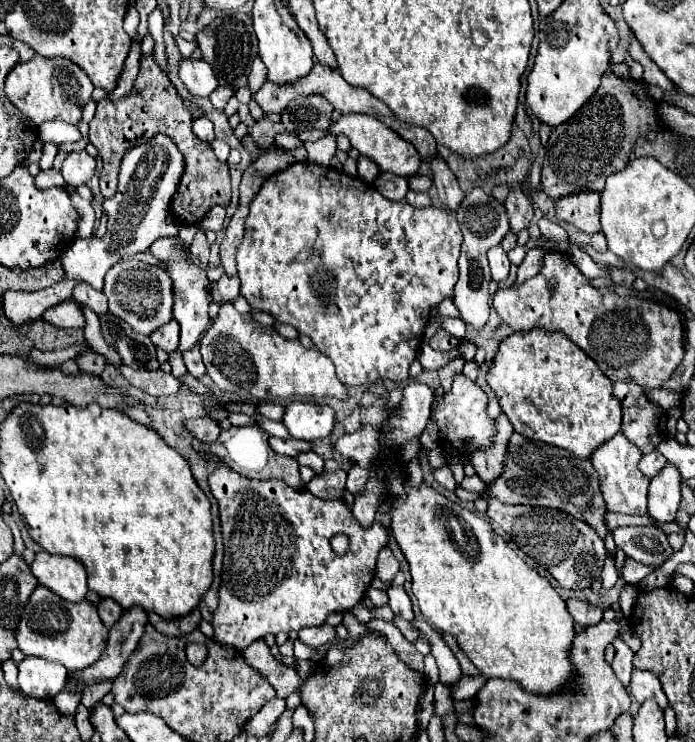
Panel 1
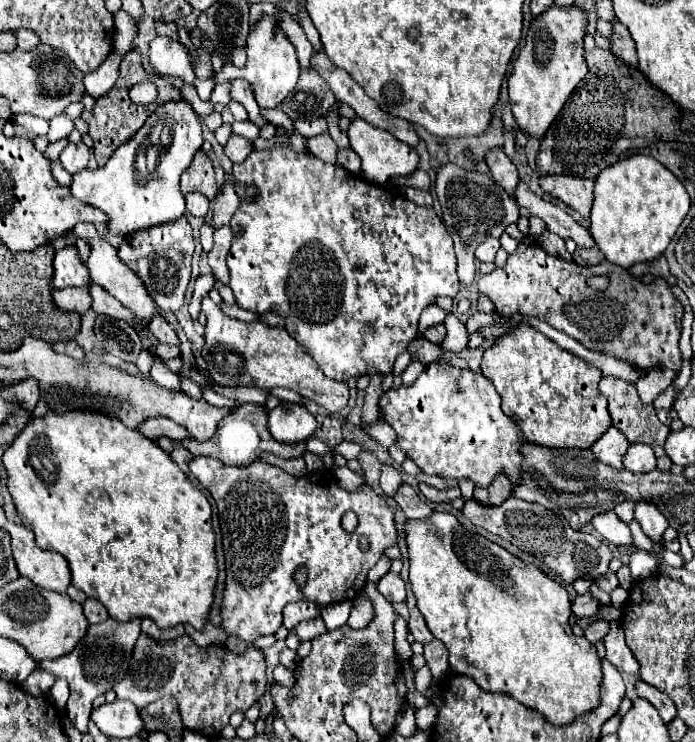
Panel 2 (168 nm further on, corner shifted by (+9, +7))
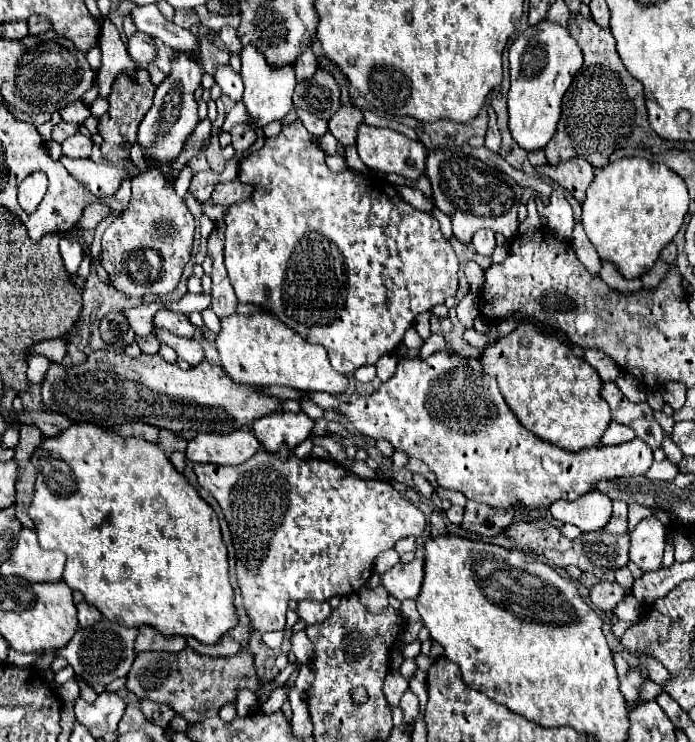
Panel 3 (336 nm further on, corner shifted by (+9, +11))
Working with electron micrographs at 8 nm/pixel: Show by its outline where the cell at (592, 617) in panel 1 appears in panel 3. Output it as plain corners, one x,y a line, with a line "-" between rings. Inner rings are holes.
596,582
590,588
590,602
594,604
594,608
602,610
602,612
612,612
614,606
624,598
626,590
622,586
618,586
616,582

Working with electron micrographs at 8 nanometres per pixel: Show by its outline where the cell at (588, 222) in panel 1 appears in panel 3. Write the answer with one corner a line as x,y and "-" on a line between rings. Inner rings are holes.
576,158
576,160
570,160
570,162
560,162
556,166
544,164
544,166
538,166
536,172
540,176
554,180
562,188
566,188
578,202
584,202
586,190
592,184
592,178
594,178
594,168
582,158

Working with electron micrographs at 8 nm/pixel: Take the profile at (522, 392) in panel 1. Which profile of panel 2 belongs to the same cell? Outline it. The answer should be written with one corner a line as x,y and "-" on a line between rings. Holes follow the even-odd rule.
520,324
496,340
484,352
480,368
502,396
504,414
520,426
530,444
590,448
612,426
608,400
598,390
602,372
528,324

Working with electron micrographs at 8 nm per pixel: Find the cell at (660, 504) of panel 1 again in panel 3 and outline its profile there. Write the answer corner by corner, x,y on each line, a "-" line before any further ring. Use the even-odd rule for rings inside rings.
654,516
644,518
630,534
630,560
644,572
658,570
662,566
664,546
666,546
666,526

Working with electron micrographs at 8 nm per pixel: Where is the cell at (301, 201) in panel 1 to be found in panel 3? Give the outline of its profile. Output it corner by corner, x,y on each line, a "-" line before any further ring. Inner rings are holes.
296,120
292,124
282,124
282,132
276,138
266,138
266,144
260,150
242,158
238,178
242,182
250,182
256,186
250,200
230,206
228,214
226,214
224,264
226,264
226,270
228,270
228,276
234,286
238,302
240,304
260,304
266,310
270,310
272,314
276,314
284,324
288,324
304,340
314,342
314,344
322,344
326,348
330,364
336,372
352,374
354,370
358,370
366,364
376,364
380,356
394,352
402,344
404,332
414,324
414,318
420,312
430,310
438,304
444,304
446,298
456,296
458,270
460,270
458,256
456,256
452,244
440,232
438,220
432,214
420,212
414,206
410,206
404,198
398,196
398,192
394,190
394,186
390,182
368,178
366,174
356,172
356,170
344,170
338,174
332,172
324,162
324,152
312,144
310,134
306,132
306,128
300,120

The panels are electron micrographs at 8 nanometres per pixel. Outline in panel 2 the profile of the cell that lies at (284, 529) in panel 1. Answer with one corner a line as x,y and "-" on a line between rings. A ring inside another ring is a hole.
206,456
194,458
190,462
190,472
212,494
212,498
216,500
216,506
218,506
218,516
220,516
220,526
222,526
222,544
224,544
224,554
226,554
226,590
224,590
224,602
222,602
222,628
224,628
224,632
228,636
238,636
238,638
242,638
248,644
254,642
258,636
270,636
270,634
274,634
282,626
282,608
286,604
290,604
290,602
308,600
308,602
314,602
316,606
322,608
322,606
336,604
336,602
352,602
352,600
356,600
362,594
362,588
366,586
368,570
384,556
384,550
390,548
390,546
394,546
396,540
398,540
398,528
396,528
396,520
394,520
396,508
388,506
386,500
380,494
376,494
370,486
362,486
358,492
348,492
348,490
340,488
334,472
320,470
320,472
308,472
308,474
304,474
300,478
294,478
292,474
284,472
282,468
266,464
262,460
254,460
254,464
248,464
246,468
234,468
234,466
222,464
216,458
206,458
-
348,510
352,510
358,516
358,526
356,526
354,532
346,532
342,528
342,516
-
360,536
366,536
370,540
370,550
368,552
360,550
360,546
358,546
358,538
-
298,568
306,568
306,584
304,586
298,586
298,582
294,580
294,574
296,574

